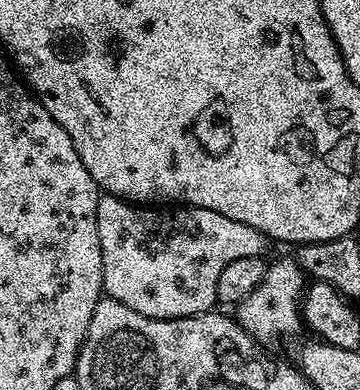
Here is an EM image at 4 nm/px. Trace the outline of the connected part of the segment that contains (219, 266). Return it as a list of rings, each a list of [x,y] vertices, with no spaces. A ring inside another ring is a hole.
[[[101,194],[96,210],[98,241],[102,245],[102,269],[104,270],[103,294],[107,298],[142,313],[142,317],[155,319],[181,319],[191,315],[203,315],[217,306],[216,286],[218,277],[230,261],[238,257],[254,257],[263,252],[266,240],[258,229],[222,217],[214,209],[172,205],[167,209],[157,209],[152,205],[137,205],[119,199],[116,195]]]

